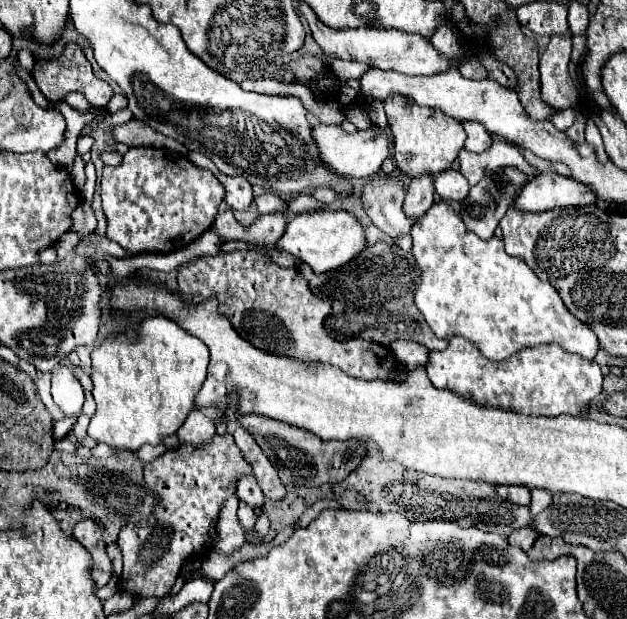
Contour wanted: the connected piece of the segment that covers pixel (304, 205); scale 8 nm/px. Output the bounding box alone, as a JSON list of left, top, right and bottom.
[286,193,322,215]

